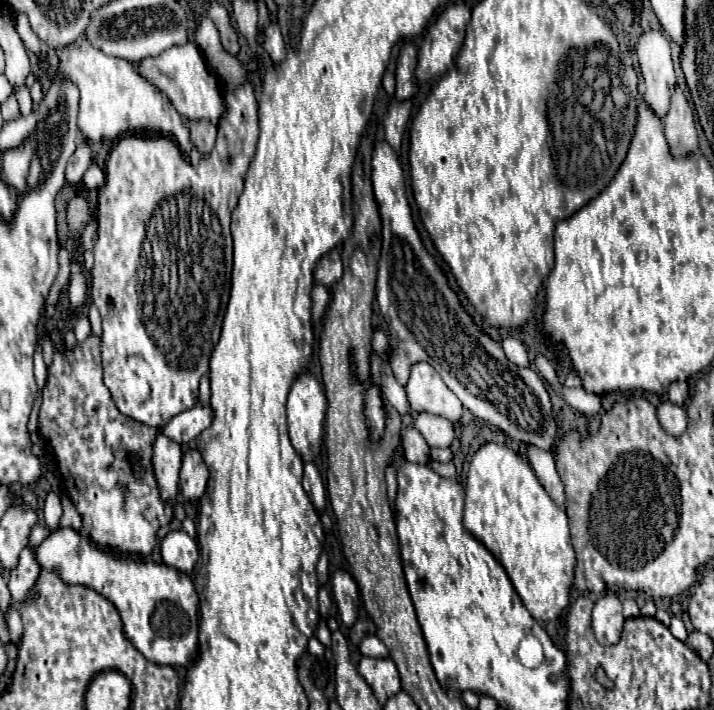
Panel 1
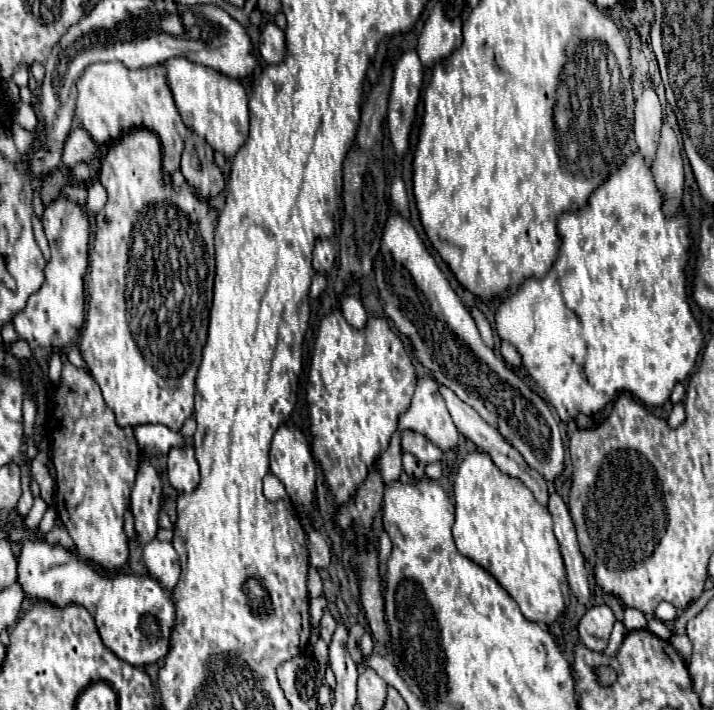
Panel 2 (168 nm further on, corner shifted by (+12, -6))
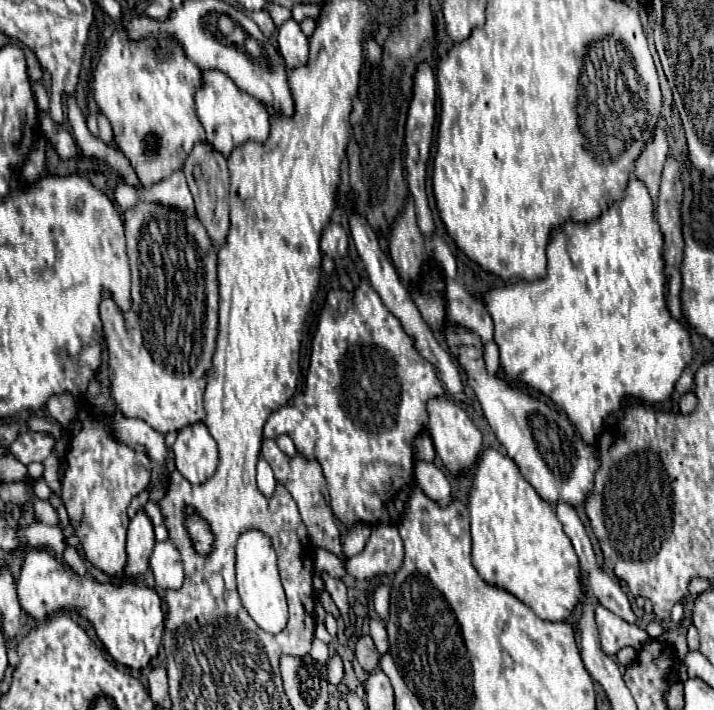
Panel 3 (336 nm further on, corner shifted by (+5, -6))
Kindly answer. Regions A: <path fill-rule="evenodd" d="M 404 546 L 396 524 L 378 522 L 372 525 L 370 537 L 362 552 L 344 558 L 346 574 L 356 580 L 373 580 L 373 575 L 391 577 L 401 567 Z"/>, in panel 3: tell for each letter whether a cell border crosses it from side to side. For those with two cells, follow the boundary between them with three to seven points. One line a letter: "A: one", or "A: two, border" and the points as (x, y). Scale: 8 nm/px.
A: one

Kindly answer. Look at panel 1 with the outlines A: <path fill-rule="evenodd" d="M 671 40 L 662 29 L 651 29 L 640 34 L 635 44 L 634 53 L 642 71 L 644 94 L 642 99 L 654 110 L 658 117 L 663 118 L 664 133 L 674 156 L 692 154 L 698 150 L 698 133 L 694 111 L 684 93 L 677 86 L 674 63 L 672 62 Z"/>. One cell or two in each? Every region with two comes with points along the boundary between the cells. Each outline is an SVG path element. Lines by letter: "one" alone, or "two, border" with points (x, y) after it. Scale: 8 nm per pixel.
A: two, border (676, 85), (671, 92), (669, 107), (663, 118)

